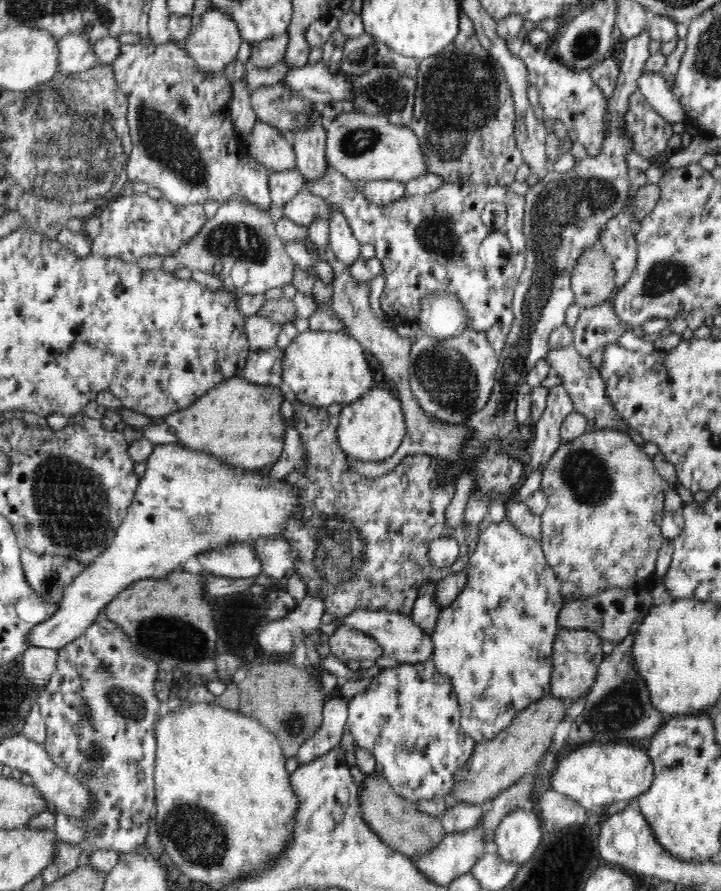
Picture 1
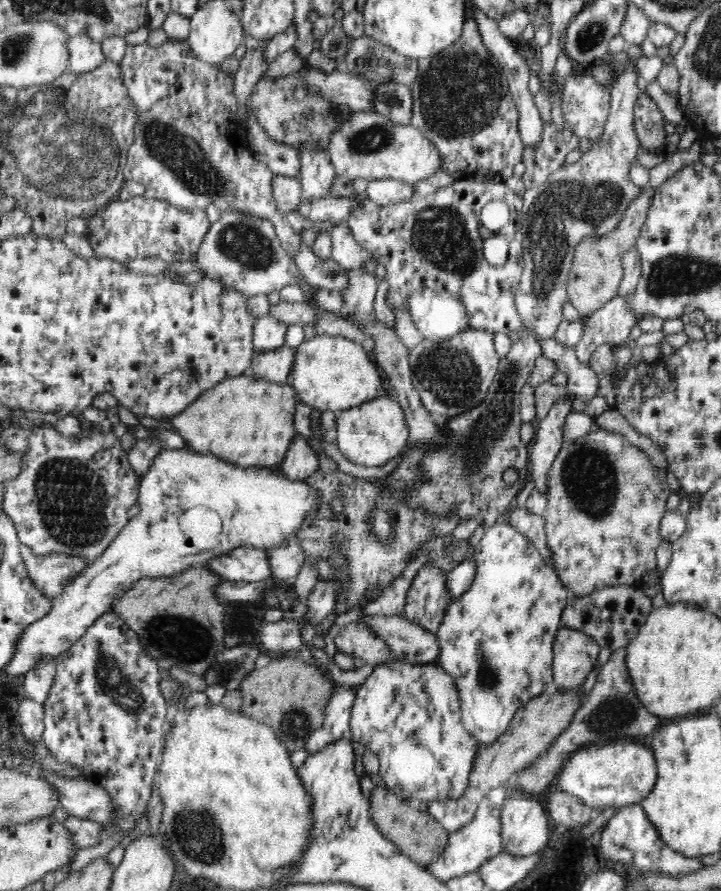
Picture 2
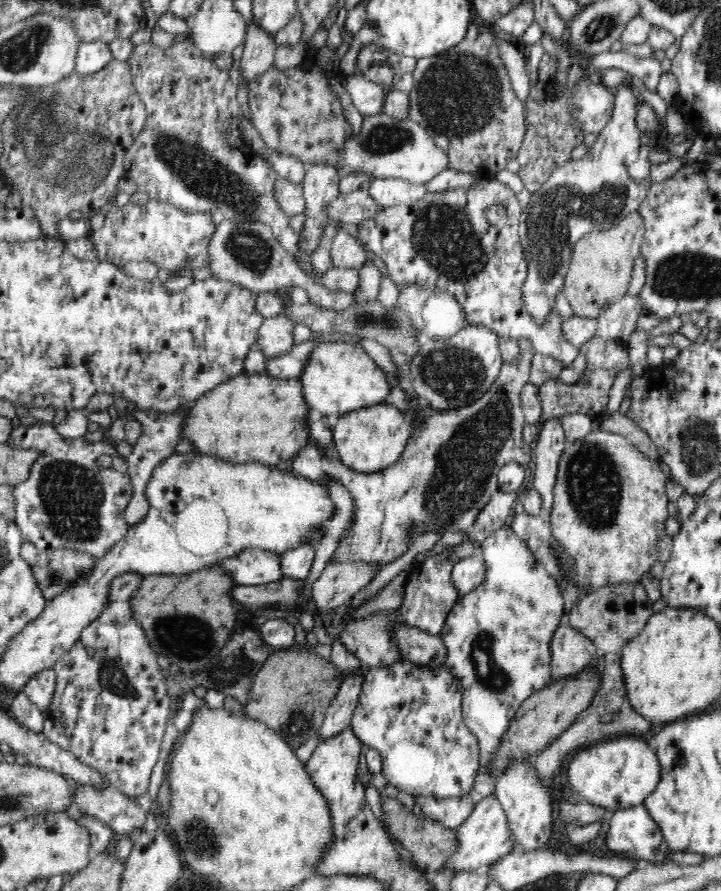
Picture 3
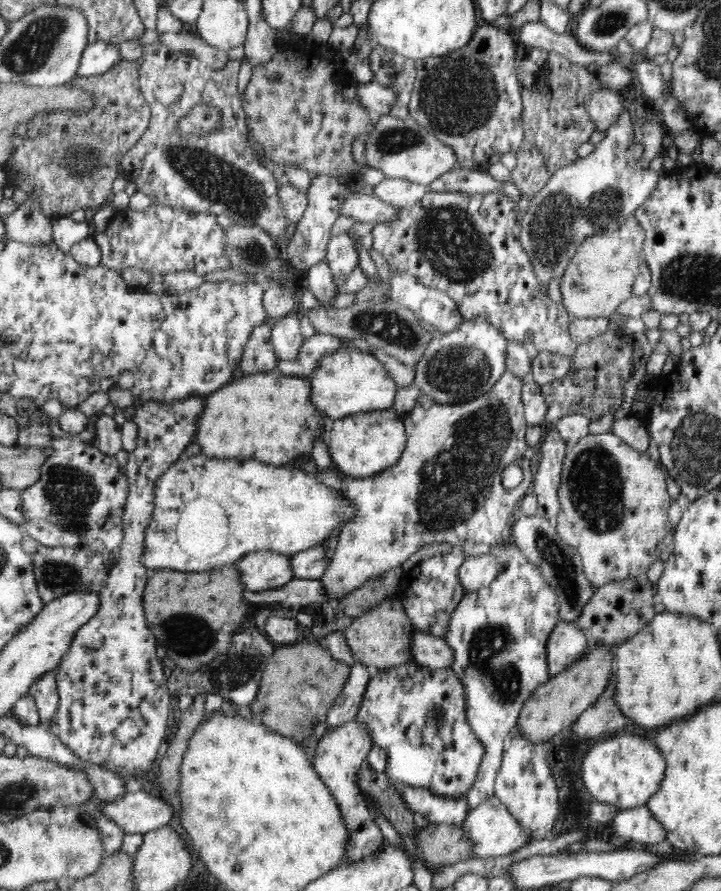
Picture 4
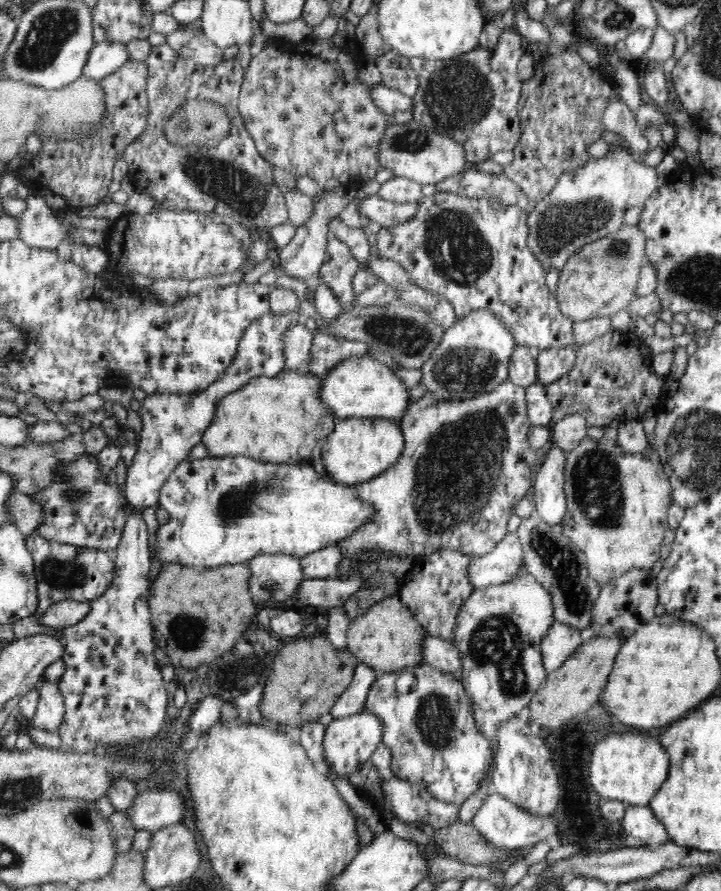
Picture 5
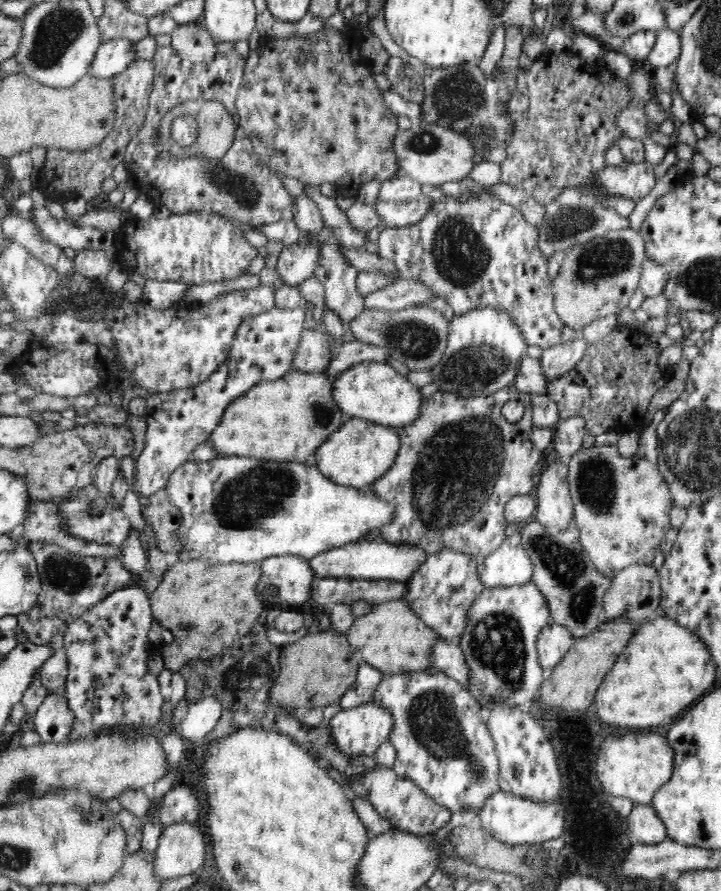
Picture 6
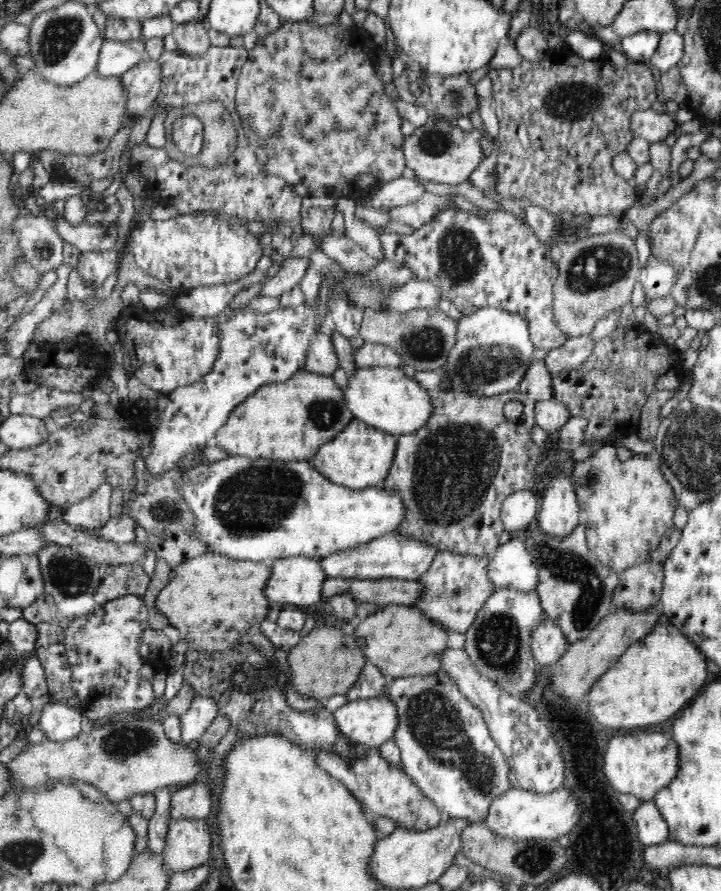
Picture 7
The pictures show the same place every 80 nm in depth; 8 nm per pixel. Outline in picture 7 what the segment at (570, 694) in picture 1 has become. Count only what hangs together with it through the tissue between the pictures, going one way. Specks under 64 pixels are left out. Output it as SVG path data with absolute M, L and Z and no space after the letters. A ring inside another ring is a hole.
M547 619L544 620L544 624L540 624L531 632L530 646L532 656L539 666L552 667L557 660L560 660L568 644L562 629L552 620Z

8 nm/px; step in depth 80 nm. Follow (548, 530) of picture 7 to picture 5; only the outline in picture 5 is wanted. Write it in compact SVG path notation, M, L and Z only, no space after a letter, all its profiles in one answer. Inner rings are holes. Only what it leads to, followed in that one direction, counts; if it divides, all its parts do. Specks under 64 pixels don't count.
M553 446L536 474L531 490L536 512L550 526L561 526L567 513L564 492L565 462L562 449Z

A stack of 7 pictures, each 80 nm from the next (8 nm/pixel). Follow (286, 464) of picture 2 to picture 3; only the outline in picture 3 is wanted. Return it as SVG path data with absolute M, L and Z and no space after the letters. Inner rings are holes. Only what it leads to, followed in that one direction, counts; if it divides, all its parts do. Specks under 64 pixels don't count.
M524 352L522 358L514 364L503 363L498 378L483 394L482 398L468 407L453 409L452 411L436 411L428 403L420 401L416 410L412 411L408 419L411 436L404 452L396 464L380 472L370 474L356 473L344 466L336 453L322 457L314 444L302 447L287 464L287 468L296 476L303 476L314 480L317 476L328 473L344 483L352 499L354 499L354 515L352 526L348 534L340 540L341 546L334 557L334 562L326 566L319 578L312 584L313 598L320 610L326 614L337 606L347 604L353 596L364 588L375 576L378 563L395 562L410 550L411 536L416 533L432 532L442 536L446 532L460 532L463 541L476 544L476 554L481 554L485 538L492 532L506 527L510 523L515 505L522 494L532 486L530 460L533 458L533 446L524 443L522 430L525 415L521 404L521 392L529 384L530 358L532 354ZM518 463L525 468L526 481L512 492L504 492L498 484L498 472L505 464Z

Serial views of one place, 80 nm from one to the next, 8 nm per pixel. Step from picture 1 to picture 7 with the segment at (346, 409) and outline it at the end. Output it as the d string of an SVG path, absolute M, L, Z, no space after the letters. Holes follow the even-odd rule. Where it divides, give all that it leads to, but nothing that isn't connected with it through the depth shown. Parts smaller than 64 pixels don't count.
M354 419L331 441L320 445L311 463L318 473L334 484L362 490L384 482L394 460L396 443L397 439L392 434L380 431L360 419Z

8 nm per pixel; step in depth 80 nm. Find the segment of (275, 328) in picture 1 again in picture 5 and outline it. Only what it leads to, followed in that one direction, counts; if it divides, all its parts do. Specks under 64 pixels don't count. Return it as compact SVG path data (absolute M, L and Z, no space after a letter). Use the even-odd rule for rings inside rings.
M303 322L298 326L292 326L286 332L286 370L308 371L311 363L311 350L314 346L316 332L306 327Z

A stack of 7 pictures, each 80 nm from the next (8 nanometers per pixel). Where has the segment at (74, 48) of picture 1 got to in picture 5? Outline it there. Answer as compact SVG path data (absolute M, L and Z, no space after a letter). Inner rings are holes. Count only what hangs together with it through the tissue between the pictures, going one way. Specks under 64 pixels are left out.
M105 40L96 43L88 55L83 76L101 81L104 77L118 72L129 60L126 44L116 40Z

